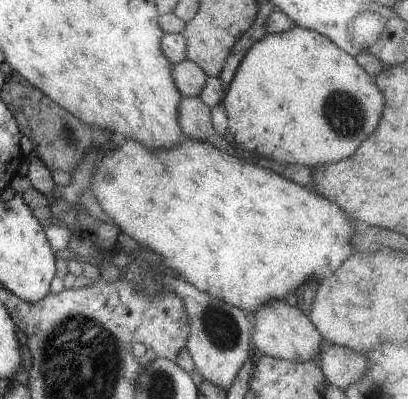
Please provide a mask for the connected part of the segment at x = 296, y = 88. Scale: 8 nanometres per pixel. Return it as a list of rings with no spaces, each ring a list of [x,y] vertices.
[[[295,24],[285,32],[263,35],[248,48],[220,103],[228,118],[227,136],[233,142],[249,152],[264,155],[267,160],[301,166],[349,158],[373,132],[383,110],[383,98],[373,78],[353,56],[343,52],[326,36]]]

